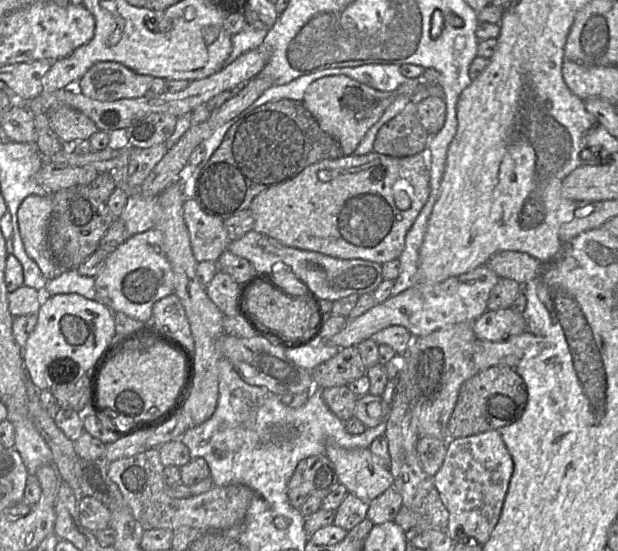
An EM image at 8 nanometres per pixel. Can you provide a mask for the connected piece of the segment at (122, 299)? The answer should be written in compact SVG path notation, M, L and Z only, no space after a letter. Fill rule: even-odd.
M156 227L129 237L108 255L105 266L95 277L97 300L113 312L122 312L127 316L148 324L152 318L153 304L174 293L173 272L164 251L163 233Z

